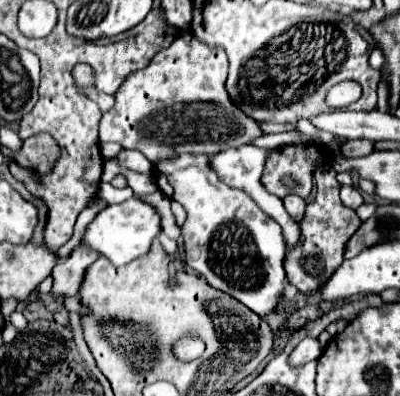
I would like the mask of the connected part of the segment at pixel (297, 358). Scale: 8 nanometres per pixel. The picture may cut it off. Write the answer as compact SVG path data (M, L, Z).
M305 337L289 355L291 365L303 365L307 361L313 361L321 355L321 343L317 337Z

